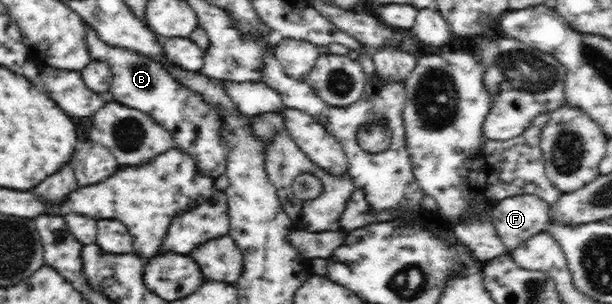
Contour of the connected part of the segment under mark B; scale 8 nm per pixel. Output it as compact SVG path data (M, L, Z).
M91 25L87 26L87 41L91 61L106 62L110 66L112 79L108 92L113 94L113 101L144 111L172 131L176 147L195 158L196 165L205 174L214 179L224 174L230 154L220 135L222 116L216 108L205 103L195 90L179 84L163 64L132 50L113 47L98 40Z

